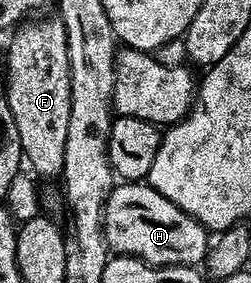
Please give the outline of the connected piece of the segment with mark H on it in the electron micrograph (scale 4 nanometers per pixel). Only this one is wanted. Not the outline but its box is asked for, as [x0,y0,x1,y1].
[104,182,210,266]

